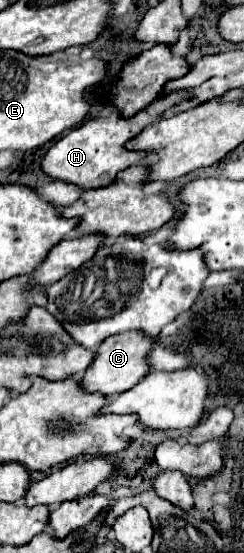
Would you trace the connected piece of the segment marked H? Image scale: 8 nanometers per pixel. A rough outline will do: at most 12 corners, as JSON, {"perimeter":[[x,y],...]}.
{"perimeter":[[160,96],[66,132],[42,172],[82,190],[112,184],[146,152],[124,144],[184,98]]}

